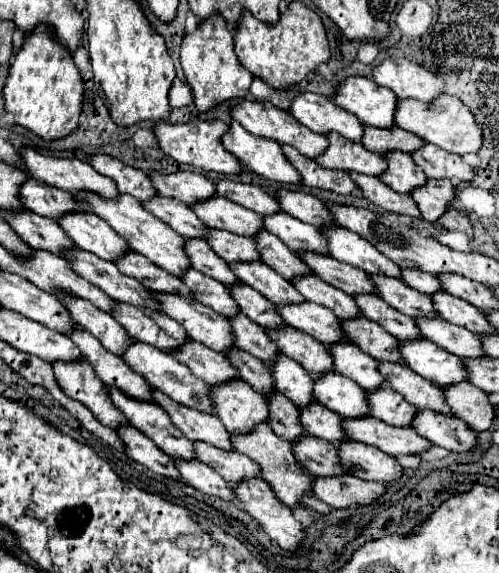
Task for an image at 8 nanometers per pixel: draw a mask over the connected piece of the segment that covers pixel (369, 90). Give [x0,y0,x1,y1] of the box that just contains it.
[333,76,397,128]

